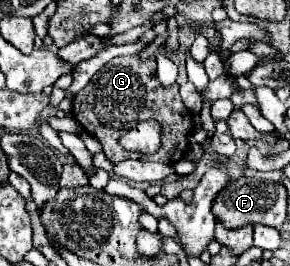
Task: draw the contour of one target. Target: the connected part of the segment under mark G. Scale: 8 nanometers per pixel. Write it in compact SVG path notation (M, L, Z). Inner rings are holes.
M126 55L116 57L110 63L106 63L92 79L90 83L76 93L72 101L72 117L102 143L102 151L108 161L114 165L124 159L142 159L142 161L160 161L160 163L178 163L188 153L190 135L194 133L194 119L192 113L184 107L180 95L174 95L178 91L178 85L164 87L156 75L156 59L150 57L146 61L140 61L138 55ZM156 119L162 127L162 145L154 155L136 155L122 145L118 145L118 139L132 129L132 125L138 125L140 121Z

